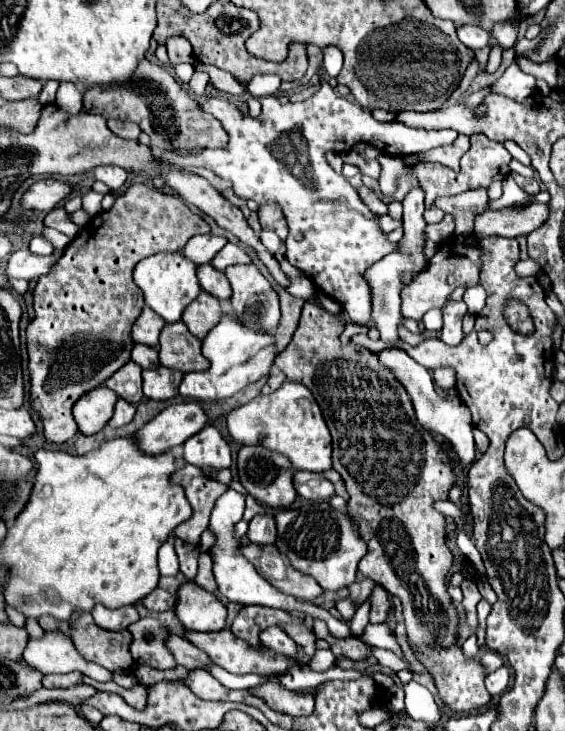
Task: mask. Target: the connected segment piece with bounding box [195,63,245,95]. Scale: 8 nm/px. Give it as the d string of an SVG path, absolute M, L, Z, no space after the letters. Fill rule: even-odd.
M197 63L195 69L197 69L197 71L205 69L207 75L209 75L209 79L211 79L211 85L213 85L215 89L219 89L219 91L225 91L225 93L229 93L229 95L239 95L239 93L245 91L245 89L235 81L235 77L233 77L229 71L221 71L219 67L213 67L213 65L209 65L209 63Z

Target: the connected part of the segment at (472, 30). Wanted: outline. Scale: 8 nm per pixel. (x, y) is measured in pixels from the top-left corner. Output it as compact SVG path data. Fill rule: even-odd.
M463 25L457 27L457 35L461 39L463 45L467 45L469 49L483 49L489 47L489 33L485 29L479 29L477 25Z

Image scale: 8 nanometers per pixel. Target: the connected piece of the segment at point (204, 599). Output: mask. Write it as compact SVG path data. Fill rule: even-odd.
M193 581L183 583L177 595L179 601L173 611L187 631L219 631L225 627L227 609L215 595Z

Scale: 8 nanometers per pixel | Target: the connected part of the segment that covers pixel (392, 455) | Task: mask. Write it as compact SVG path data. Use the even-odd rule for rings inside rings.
M305 301L299 327L287 349L275 357L275 365L287 375L287 379L309 387L323 411L333 437L333 469L341 473L349 493L347 515L357 525L359 537L367 543L367 555L361 559L361 573L401 599L409 643L417 651L417 657L427 661L427 669L435 677L441 701L455 713L471 711L471 707L487 705L491 699L483 685L487 673L477 659L467 661L463 651L455 645L457 613L451 607L451 597L447 593L453 555L445 547L445 517L433 509L435 499L447 499L455 473L447 455L441 453L439 443L417 423L411 399L403 385L399 385L387 369L381 369L375 355L365 347L339 343L343 325L345 323L337 315L325 311L319 303Z

